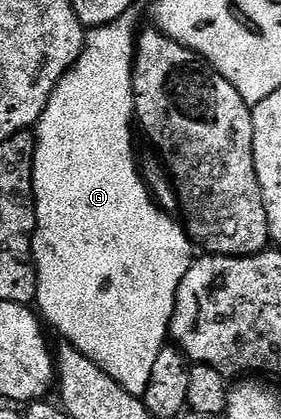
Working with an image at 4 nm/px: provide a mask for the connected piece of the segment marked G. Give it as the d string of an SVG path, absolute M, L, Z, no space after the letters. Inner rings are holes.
M118 24L97 25L86 34L81 55L75 60L74 67L59 80L53 95L49 95L49 103L45 111L39 117L39 124L33 133L35 139L35 162L33 163L35 238L31 241L31 256L35 262L37 275L35 301L42 320L48 326L55 325L56 331L63 336L62 340L66 344L74 345L92 363L101 366L105 375L109 375L118 385L125 387L125 391L142 398L145 387L149 387L149 375L153 372L153 363L169 341L171 316L175 310L177 291L181 287L181 279L185 279L193 260L193 254L191 254L193 242L187 236L186 228L176 218L175 222L170 212L159 208L144 174L141 169L139 173L139 165L135 162L136 130L133 128L136 124L135 106L131 99L130 88L119 89L119 28Z

